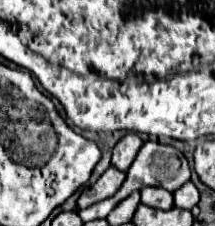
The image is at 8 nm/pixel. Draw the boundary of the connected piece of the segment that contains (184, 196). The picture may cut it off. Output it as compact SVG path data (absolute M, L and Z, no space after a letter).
M188 181L178 191L174 191L174 201L180 209L192 209L194 205L198 205L198 189L194 187L194 183Z

